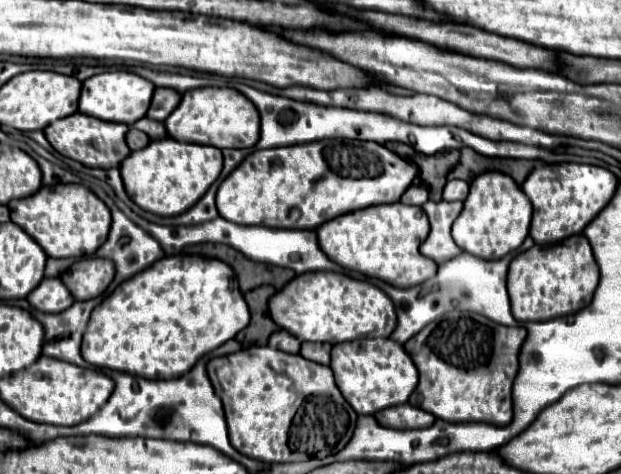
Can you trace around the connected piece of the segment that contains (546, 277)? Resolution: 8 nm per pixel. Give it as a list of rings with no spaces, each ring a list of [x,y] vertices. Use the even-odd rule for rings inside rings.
[[[578,234],[558,244],[534,246],[510,262],[508,294],[512,314],[518,322],[540,322],[586,308],[598,286],[598,264],[588,240]]]

